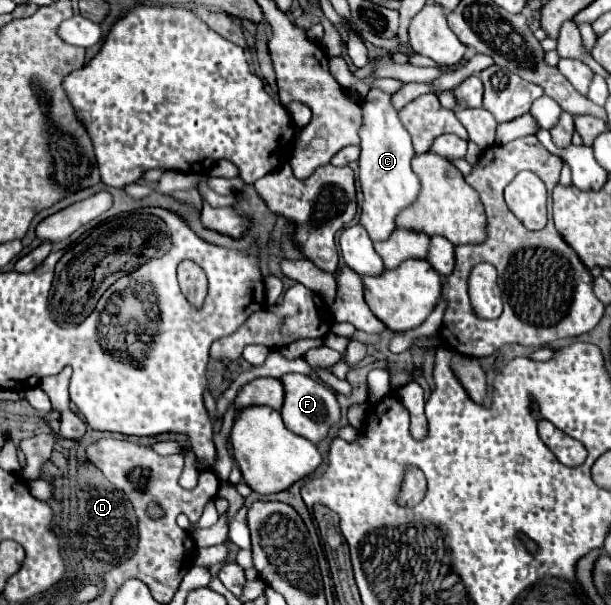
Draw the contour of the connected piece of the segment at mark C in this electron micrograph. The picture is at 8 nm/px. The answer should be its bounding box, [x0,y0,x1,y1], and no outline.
[358,87,420,241]

